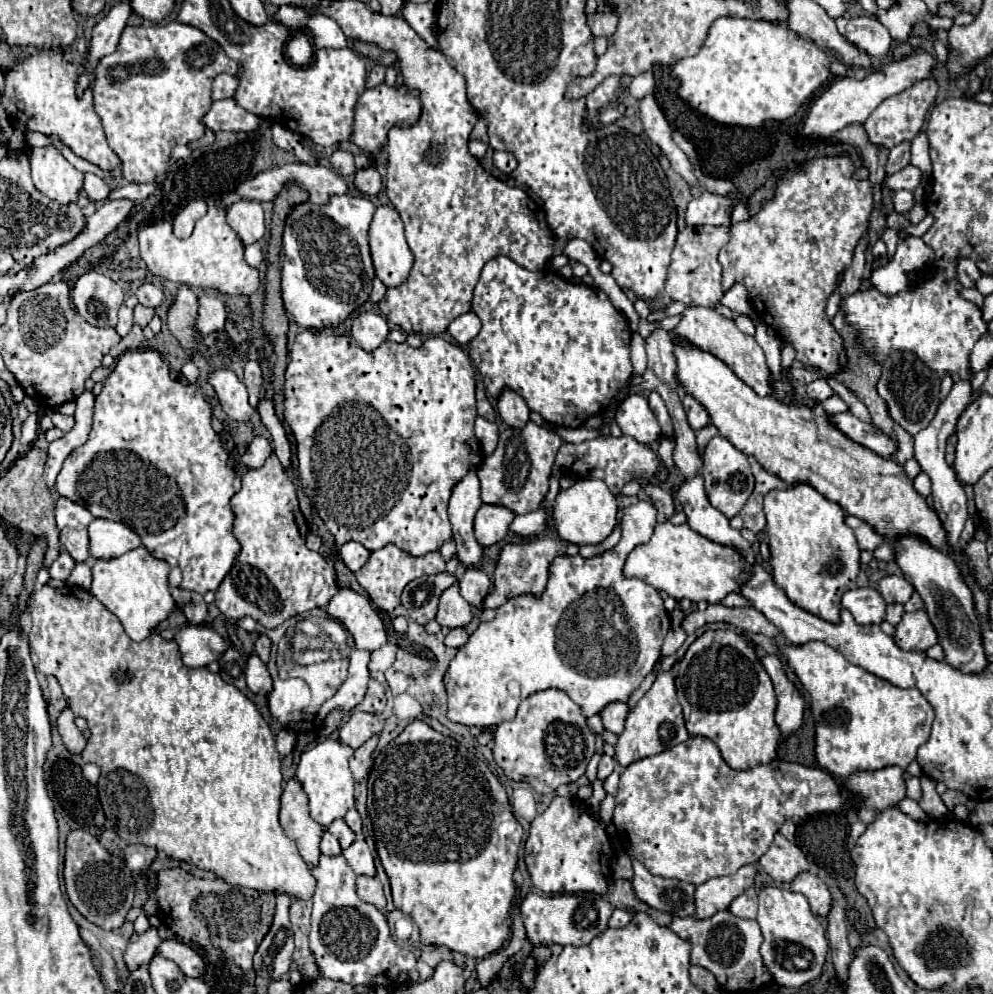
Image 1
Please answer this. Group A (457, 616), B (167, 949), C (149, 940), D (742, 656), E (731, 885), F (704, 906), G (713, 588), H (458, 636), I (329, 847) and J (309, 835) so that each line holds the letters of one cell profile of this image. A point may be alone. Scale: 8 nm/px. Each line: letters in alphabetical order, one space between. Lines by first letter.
A
B
C
D
E F
G
H
I
J

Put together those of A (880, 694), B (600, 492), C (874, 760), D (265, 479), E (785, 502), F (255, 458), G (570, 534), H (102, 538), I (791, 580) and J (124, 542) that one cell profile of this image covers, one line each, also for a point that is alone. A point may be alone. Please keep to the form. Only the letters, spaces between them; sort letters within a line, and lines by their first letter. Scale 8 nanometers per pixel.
A C
B G
D
E I
F
H J

